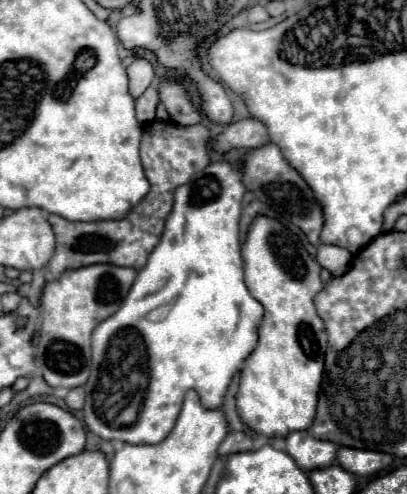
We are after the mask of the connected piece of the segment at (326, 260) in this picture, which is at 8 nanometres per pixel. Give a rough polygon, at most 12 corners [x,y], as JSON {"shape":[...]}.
{"shape":[[320,244],[316,260],[332,276],[342,276],[352,252]]}

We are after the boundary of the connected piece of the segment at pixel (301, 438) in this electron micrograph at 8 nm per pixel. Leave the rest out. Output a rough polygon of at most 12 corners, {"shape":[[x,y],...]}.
{"shape":[[308,430],[286,436],[286,452],[304,472],[332,464],[338,446]]}

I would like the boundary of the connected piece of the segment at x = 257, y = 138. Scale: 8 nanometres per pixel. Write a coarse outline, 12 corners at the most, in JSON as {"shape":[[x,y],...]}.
{"shape":[[256,118],[228,124],[216,150],[260,148],[268,142],[264,124]]}

